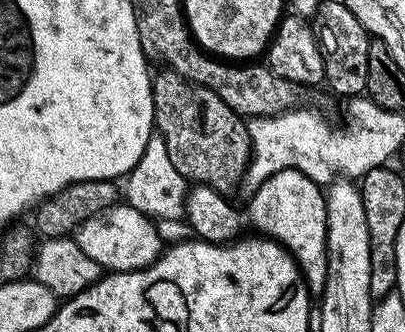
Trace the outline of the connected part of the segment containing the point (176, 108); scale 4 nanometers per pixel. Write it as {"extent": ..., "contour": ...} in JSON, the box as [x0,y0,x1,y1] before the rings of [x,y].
{"extent":[152,67,251,195],"contour":[[[164,67],[158,68],[152,74],[153,87],[153,124],[156,132],[161,133],[166,143],[167,153],[171,163],[175,165],[179,175],[193,185],[206,185],[222,195],[232,194],[232,189],[242,184],[245,180],[245,169],[249,165],[251,143],[249,142],[249,127],[246,118],[237,113],[215,91],[202,85],[191,83],[181,75]]]}

